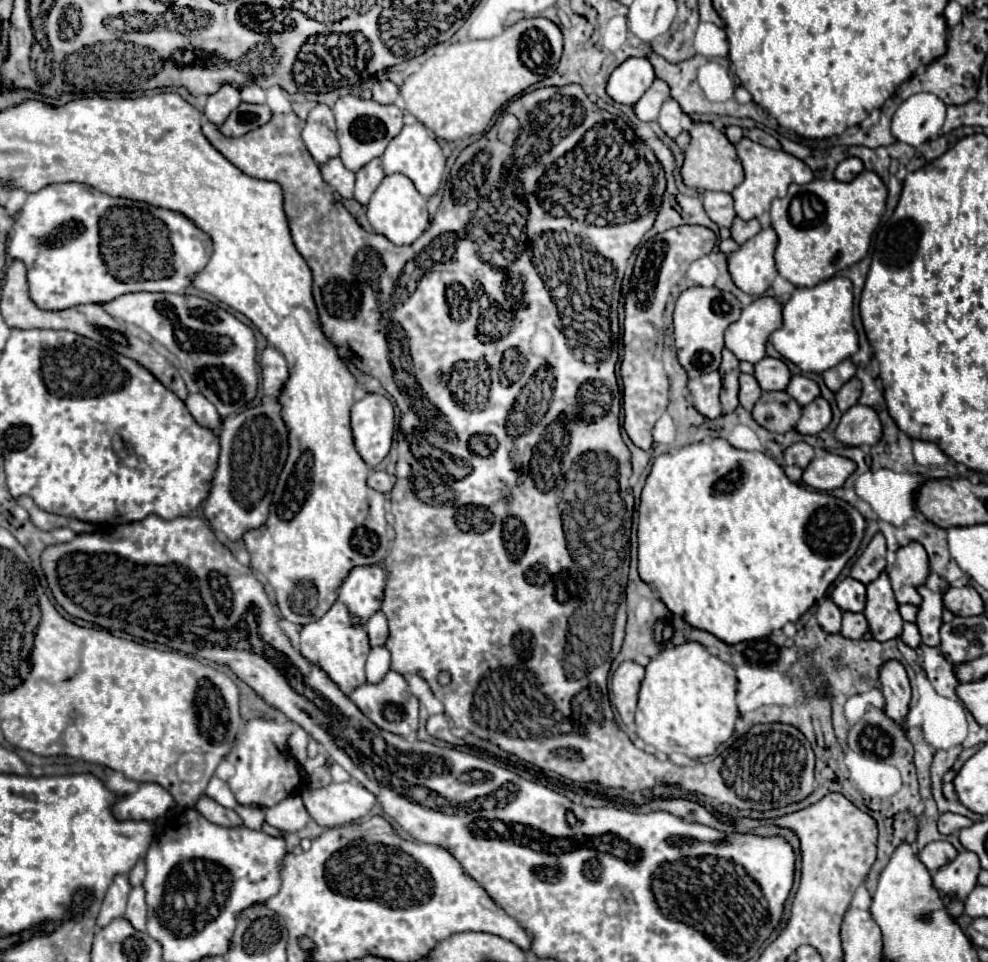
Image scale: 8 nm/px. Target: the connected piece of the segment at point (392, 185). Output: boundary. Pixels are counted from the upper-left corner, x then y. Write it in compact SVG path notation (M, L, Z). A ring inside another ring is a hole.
M403 174L385 176L385 180L375 190L371 202L367 204L367 218L373 230L389 238L389 242L393 242L395 246L409 246L429 228L427 200L417 192L413 182Z

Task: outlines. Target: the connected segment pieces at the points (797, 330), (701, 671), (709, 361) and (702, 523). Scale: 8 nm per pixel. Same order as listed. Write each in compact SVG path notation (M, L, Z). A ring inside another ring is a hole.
M833 276L813 288L795 288L783 304L783 324L771 334L771 344L789 362L803 372L825 372L857 352L857 334L853 328L853 292L851 280Z
M687 642L683 646L663 650L659 656L655 656L649 666L645 668L647 674L641 682L639 690L639 704L635 712L635 724L637 724L637 736L655 746L659 752L673 754L681 752L689 758L703 758L711 756L719 744L727 742L735 732L735 722L739 718L735 694L737 694L737 676L735 670L719 660L717 656L711 656L701 644Z
M691 286L677 298L675 312L673 312L673 326L675 326L675 348L677 360L687 370L689 378L709 374L719 368L721 350L723 350L723 332L729 324L733 324L741 314L739 300L723 292L719 288L703 288Z
M715 438L713 442L697 442L683 446L675 452L661 454L653 460L651 472L645 480L639 504L639 524L637 524L637 540L639 540L639 576L643 582L653 586L659 592L661 602L679 618L683 618L689 626L705 630L725 644L737 644L745 640L755 640L769 636L775 630L781 630L789 622L797 622L813 604L815 598L821 600L827 588L841 574L849 558L855 556L865 530L865 518L845 500L839 500L827 492L815 492L811 488L793 484L781 470L781 466L763 452L743 452L733 448L727 440Z

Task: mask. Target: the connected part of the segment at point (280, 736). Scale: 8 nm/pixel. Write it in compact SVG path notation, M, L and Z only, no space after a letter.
M255 718L245 724L245 734L239 744L227 754L227 760L235 764L235 776L229 778L229 788L239 804L261 804L265 808L275 806L289 794L295 794L303 784L299 776L299 766L287 750L287 738L291 734L291 724L277 724L267 718Z

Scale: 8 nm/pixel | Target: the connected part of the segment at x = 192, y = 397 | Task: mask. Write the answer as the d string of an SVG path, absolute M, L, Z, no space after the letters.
M189 394L187 398L187 408L191 412L191 416L205 428L209 430L217 430L219 424L221 424L221 416L217 414L215 406L201 394Z

